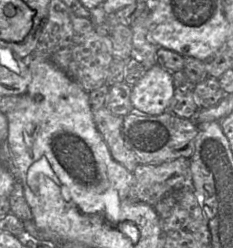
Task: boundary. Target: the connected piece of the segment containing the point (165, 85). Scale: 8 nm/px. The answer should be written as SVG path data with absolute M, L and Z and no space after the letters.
M156 63L132 85L130 101L133 110L160 115L168 109L174 91L172 73Z

